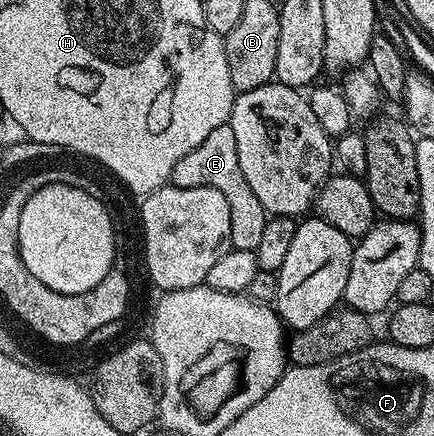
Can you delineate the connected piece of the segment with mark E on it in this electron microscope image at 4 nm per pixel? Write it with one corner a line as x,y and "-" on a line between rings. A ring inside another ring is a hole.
231,124
210,131
210,135
194,147
194,151
182,155
174,166
170,181
178,187
214,187
222,191
222,195
226,195
226,203
230,203
232,248
256,252
270,214
264,210
262,203
258,203
258,195
254,195
250,183
246,183
246,175
242,175
242,166
238,163
238,143
234,140

